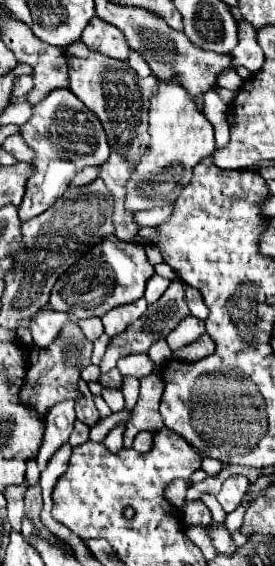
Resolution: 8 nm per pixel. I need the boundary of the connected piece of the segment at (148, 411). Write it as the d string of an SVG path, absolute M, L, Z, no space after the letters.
M148 374L140 380L139 397L126 424L123 436L124 448L130 448L132 438L142 431L158 431L164 428L158 406L164 392L164 382L156 374Z

